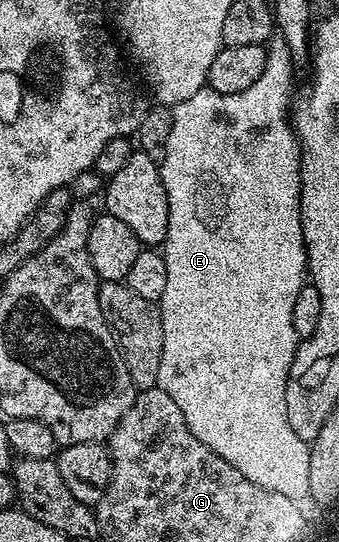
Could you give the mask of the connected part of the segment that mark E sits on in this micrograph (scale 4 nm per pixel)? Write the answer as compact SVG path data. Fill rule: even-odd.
M279 34L273 35L268 41L266 51L268 53L266 66L258 82L254 82L254 86L246 86L246 90L238 94L218 94L213 88L205 86L198 90L198 94L194 94L194 98L186 98L186 102L178 102L172 108L170 138L166 142L164 159L159 161L162 186L166 186L166 198L170 206L170 226L168 237L162 245L162 255L166 262L166 291L158 301L162 318L162 366L158 366L158 387L166 394L170 394L170 398L174 398L194 438L210 446L214 454L226 458L226 462L237 468L246 480L266 490L286 494L286 498L291 500L299 501L300 496L302 498L308 496L310 454L309 445L302 438L298 438L298 434L294 434L288 421L286 382L298 343L292 325L294 302L298 298L298 290L302 290L306 282L308 255L300 221L300 146L296 142L296 134L290 119L290 101L293 99L292 71L294 71L292 55Z

